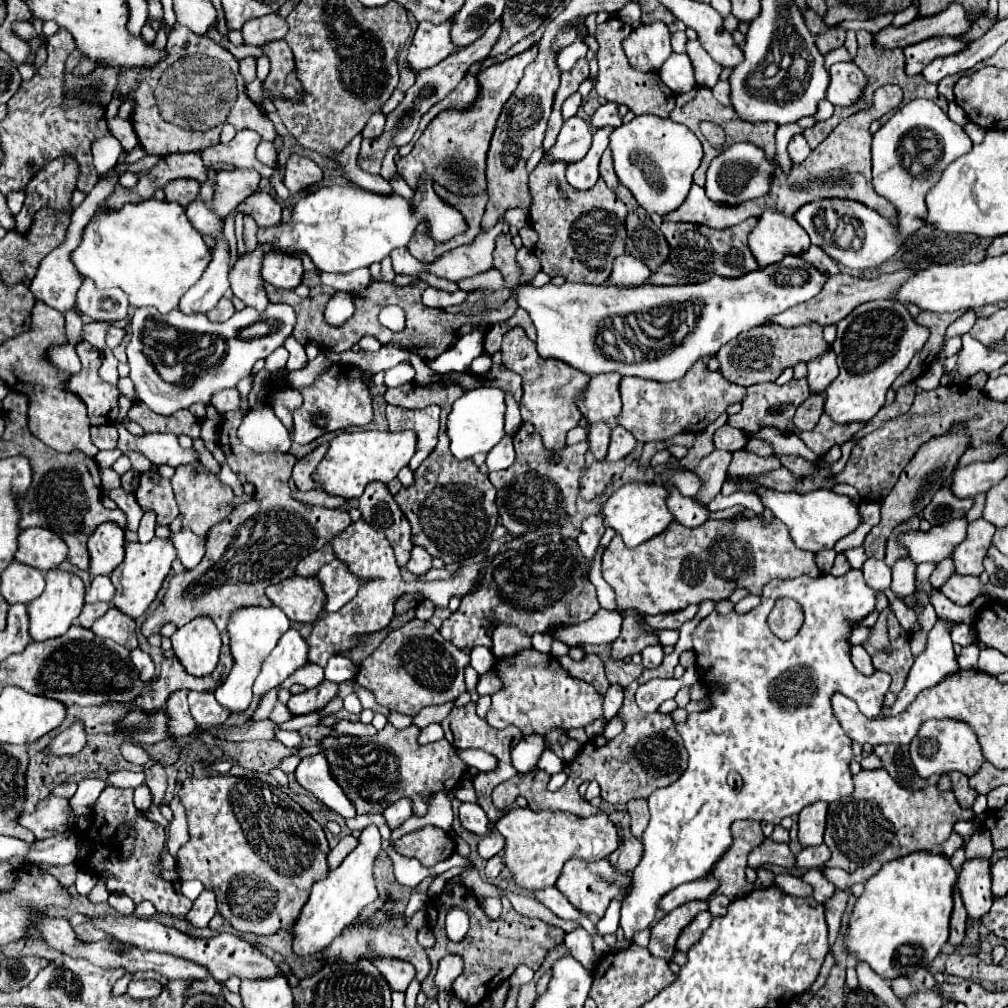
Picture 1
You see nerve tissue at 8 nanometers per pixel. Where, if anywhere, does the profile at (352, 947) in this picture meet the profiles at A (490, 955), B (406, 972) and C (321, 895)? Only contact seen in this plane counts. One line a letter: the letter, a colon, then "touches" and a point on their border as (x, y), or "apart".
A: touches (429, 965)
B: touches (399, 959)
C: touches (337, 937)

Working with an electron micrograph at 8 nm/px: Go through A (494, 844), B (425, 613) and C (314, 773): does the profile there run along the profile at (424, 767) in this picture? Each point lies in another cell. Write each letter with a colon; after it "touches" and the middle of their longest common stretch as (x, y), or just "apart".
A: apart
B: apart
C: touches (338, 783)

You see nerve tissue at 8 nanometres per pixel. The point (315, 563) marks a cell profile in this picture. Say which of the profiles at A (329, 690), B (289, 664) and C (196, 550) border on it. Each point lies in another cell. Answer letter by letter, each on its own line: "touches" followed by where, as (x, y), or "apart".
A: apart
B: apart
C: apart

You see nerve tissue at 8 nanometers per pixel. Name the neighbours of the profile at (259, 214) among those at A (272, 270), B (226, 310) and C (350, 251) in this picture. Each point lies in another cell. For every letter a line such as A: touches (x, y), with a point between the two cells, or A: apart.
A: apart
B: apart
C: touches (270, 226)

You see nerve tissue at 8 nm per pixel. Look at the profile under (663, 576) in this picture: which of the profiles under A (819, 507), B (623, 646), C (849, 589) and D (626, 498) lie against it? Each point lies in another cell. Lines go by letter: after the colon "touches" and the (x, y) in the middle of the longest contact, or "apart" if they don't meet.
A: touches (791, 537)
B: touches (635, 609)
C: touches (790, 578)
D: touches (643, 541)

